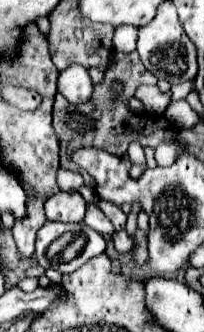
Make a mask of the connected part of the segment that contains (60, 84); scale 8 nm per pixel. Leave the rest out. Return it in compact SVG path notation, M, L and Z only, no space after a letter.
M71 65L59 73L57 79L57 91L73 105L85 103L91 95L93 83L87 75L87 69L81 65Z

